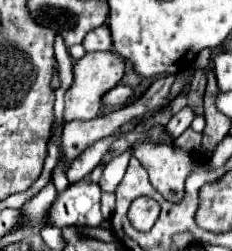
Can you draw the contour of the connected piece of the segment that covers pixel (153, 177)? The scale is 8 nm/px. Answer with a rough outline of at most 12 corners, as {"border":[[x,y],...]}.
{"border":[[134,142],[152,186],[180,202],[192,160],[178,146]]}

